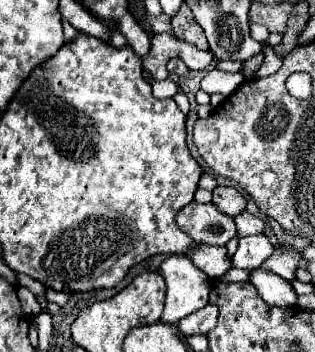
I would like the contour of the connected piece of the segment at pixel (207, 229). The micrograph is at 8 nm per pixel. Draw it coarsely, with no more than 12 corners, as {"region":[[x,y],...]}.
{"region":[[190,203],[176,223],[196,243],[226,245],[234,219]]}

